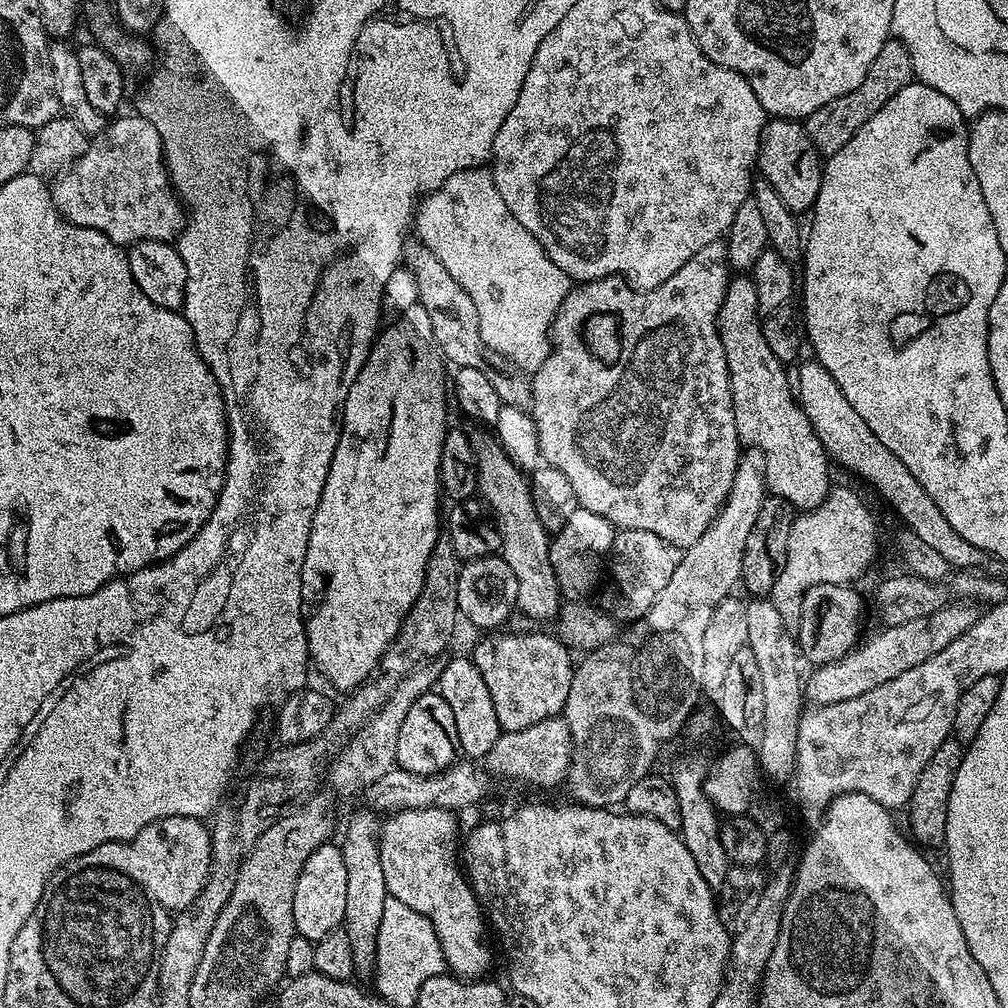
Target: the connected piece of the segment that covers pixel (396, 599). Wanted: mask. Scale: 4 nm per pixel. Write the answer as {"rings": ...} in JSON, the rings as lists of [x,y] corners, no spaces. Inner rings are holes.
{"rings":[[[417,303],[414,306],[410,306],[410,310],[399,313],[395,317],[396,320],[392,325],[385,327],[383,331],[377,335],[372,351],[368,353],[366,362],[362,366],[362,370],[358,374],[358,378],[354,382],[354,386],[350,386],[350,394],[346,394],[346,402],[344,403],[344,419],[340,421],[340,437],[338,438],[338,446],[334,450],[334,458],[330,462],[330,474],[326,474],[326,486],[322,490],[322,498],[318,502],[318,510],[314,510],[314,522],[310,526],[310,542],[306,542],[306,562],[302,562],[302,597],[310,598],[312,596],[313,604],[312,609],[309,607],[306,612],[306,619],[304,621],[304,629],[308,635],[308,654],[311,663],[333,684],[336,688],[341,688],[341,693],[347,694],[352,689],[363,684],[365,680],[369,679],[375,673],[376,669],[380,667],[380,659],[382,654],[387,650],[392,642],[394,642],[396,635],[400,632],[404,619],[406,618],[408,611],[414,606],[414,602],[418,598],[418,594],[422,590],[422,582],[424,581],[424,575],[426,574],[426,562],[430,558],[430,550],[434,550],[434,542],[437,538],[442,535],[442,508],[440,512],[440,500],[442,501],[442,489],[440,486],[440,459],[442,458],[442,446],[444,445],[444,439],[448,433],[450,427],[450,421],[448,421],[448,404],[450,408],[450,388],[446,383],[446,376],[444,380],[444,367],[446,367],[446,361],[444,359],[444,353],[441,352],[438,342],[436,341],[437,332],[434,330],[434,322],[430,318],[427,307],[421,303]]]}

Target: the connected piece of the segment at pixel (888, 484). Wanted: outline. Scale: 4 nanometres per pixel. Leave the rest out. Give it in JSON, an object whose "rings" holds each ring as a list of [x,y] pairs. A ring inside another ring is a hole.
{"rings":[[[815,358],[806,360],[795,369],[794,391],[829,457],[835,463],[837,460],[838,463],[861,472],[908,523],[905,524],[907,531],[922,538],[922,542],[926,542],[926,546],[932,547],[936,553],[942,554],[942,558],[946,558],[953,569],[983,569],[983,564],[990,560],[988,553],[978,550],[978,546],[970,546],[970,542],[966,542],[966,538],[962,538],[962,534],[958,534],[958,530],[954,530],[954,526],[946,522],[934,498],[930,498],[930,494],[922,490],[922,482],[918,482],[918,478],[914,478],[914,474],[910,474],[910,470],[902,466],[902,458],[898,458],[894,450],[886,450],[886,446],[878,442],[878,434],[874,434],[874,430],[870,430],[870,426],[862,422],[858,410],[854,410],[850,402],[846,402],[846,394],[842,394],[842,390],[838,390],[838,382],[830,378],[830,370],[826,370],[826,366],[822,366]]]}

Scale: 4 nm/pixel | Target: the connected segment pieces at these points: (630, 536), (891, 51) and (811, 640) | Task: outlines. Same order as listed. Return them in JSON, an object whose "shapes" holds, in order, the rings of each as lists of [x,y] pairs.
{"shapes":[[[[650,530],[617,531],[612,543],[606,583],[603,585],[603,588],[605,587],[604,601],[602,601],[604,611],[613,616],[617,622],[641,620],[646,610],[654,606],[654,598],[662,594],[666,582],[670,582],[680,557],[681,553],[674,545],[658,538],[658,534],[650,534]]],[[[889,38],[886,46],[882,46],[881,52],[878,53],[878,58],[874,58],[870,70],[866,70],[866,78],[862,78],[862,82],[858,82],[858,86],[854,86],[850,94],[842,94],[842,98],[834,98],[834,102],[826,102],[826,106],[814,110],[814,114],[810,114],[803,121],[806,134],[810,134],[810,142],[814,142],[821,157],[838,154],[838,150],[842,150],[842,146],[846,146],[846,142],[850,142],[850,138],[854,138],[854,134],[858,134],[858,130],[862,130],[862,126],[866,126],[866,122],[870,122],[870,118],[874,118],[874,114],[878,114],[878,110],[882,110],[882,106],[886,106],[886,102],[894,98],[894,94],[898,94],[898,90],[913,83],[913,80],[912,59],[906,46],[902,46],[895,38]]],[[[842,585],[812,586],[802,602],[801,620],[794,627],[794,635],[799,643],[803,659],[812,666],[829,664],[842,654],[856,647],[860,636],[860,615],[864,604],[855,592],[855,587]]]]}

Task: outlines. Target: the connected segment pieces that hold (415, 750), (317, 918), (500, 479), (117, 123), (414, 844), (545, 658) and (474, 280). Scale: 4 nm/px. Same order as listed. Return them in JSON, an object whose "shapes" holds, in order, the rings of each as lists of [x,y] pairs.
{"shapes":[[[[436,690],[422,694],[418,702],[410,706],[406,719],[402,722],[396,751],[397,765],[410,770],[410,774],[433,776],[451,768],[461,759],[461,756],[454,713],[450,711],[450,706],[446,706],[446,698],[442,698],[439,691]]],[[[329,842],[318,846],[318,850],[306,858],[306,866],[302,866],[302,874],[298,874],[298,886],[294,886],[294,926],[299,935],[315,942],[330,934],[330,930],[341,927],[345,914],[346,862],[339,847]]],[[[491,435],[476,436],[472,445],[476,451],[476,487],[485,504],[491,508],[500,525],[504,561],[518,578],[517,609],[533,622],[555,621],[560,615],[562,597],[554,566],[550,562],[550,533],[542,526],[538,510],[534,510],[534,498],[529,477],[503,452],[503,446]]],[[[139,114],[124,115],[117,115],[106,131],[89,143],[82,158],[51,181],[52,201],[64,219],[83,228],[98,230],[121,246],[131,246],[140,240],[175,241],[186,227],[186,209],[168,179],[162,138],[146,118]]],[[[410,808],[391,813],[380,826],[382,874],[386,874],[386,886],[391,899],[410,906],[410,910],[418,910],[418,914],[432,923],[442,946],[447,971],[461,980],[478,980],[489,975],[492,948],[484,944],[486,917],[472,892],[471,883],[462,871],[462,860],[458,855],[462,848],[462,832],[460,836],[460,824],[456,816],[455,811],[447,808]]],[[[533,630],[531,632],[508,632],[504,636],[496,636],[500,634],[488,634],[485,640],[480,640],[476,644],[476,649],[470,652],[470,659],[478,666],[478,674],[482,674],[482,679],[486,681],[486,686],[490,689],[490,698],[494,702],[494,714],[498,714],[498,722],[501,729],[506,732],[513,732],[514,730],[526,730],[526,726],[534,726],[534,722],[542,722],[543,720],[550,720],[559,717],[563,713],[566,706],[566,698],[570,694],[570,682],[572,681],[572,674],[574,671],[573,653],[570,651],[568,645],[560,641],[555,635],[547,636],[544,632]]],[[[487,167],[467,168],[454,174],[438,190],[429,192],[419,201],[414,217],[414,228],[420,240],[432,251],[432,256],[443,271],[458,282],[461,293],[474,302],[478,310],[478,326],[489,353],[496,352],[507,363],[531,374],[542,367],[552,353],[552,323],[560,309],[560,301],[574,287],[572,277],[563,272],[546,254],[544,247],[510,214],[510,206],[502,202],[498,186]]]]}

